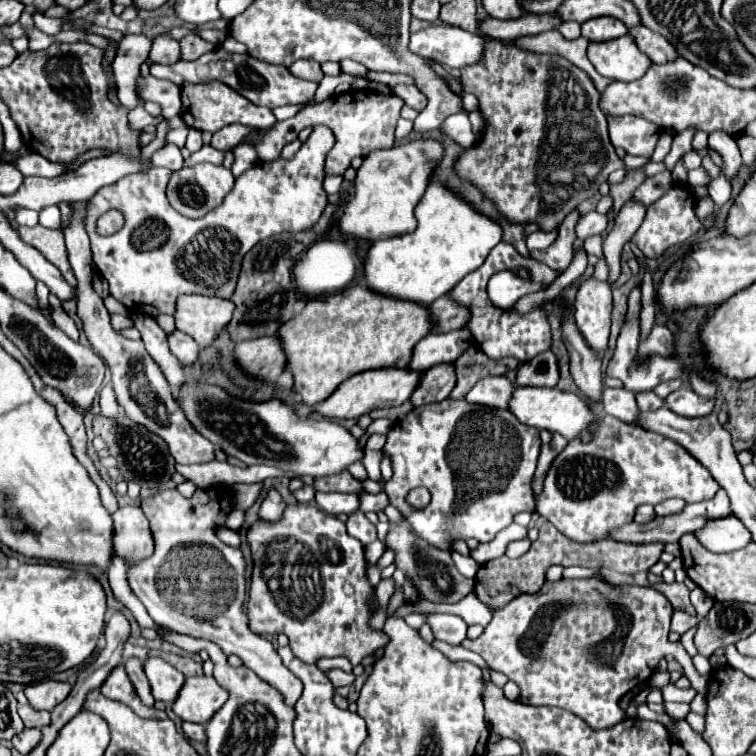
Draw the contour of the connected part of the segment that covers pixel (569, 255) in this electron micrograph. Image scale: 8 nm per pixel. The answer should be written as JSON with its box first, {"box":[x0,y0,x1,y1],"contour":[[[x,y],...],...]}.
{"box":[530,210,578,272],"contour":[[[574,210],[574,212],[570,212],[564,218],[562,226],[558,226],[560,234],[558,234],[556,242],[548,250],[544,250],[544,252],[538,252],[538,250],[530,252],[530,256],[538,258],[538,260],[542,260],[542,262],[546,262],[550,266],[554,266],[554,270],[558,270],[558,272],[564,272],[570,266],[572,258],[574,258],[574,252],[570,250],[570,242],[576,236],[576,232],[574,232],[576,220],[578,220],[578,212]]]}

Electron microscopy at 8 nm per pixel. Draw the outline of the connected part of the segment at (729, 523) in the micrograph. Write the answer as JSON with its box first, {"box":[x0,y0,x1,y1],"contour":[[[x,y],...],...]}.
{"box":[692,514,752,554],"contour":[[[730,514],[726,518],[710,520],[710,522],[706,522],[704,528],[694,530],[692,534],[698,538],[698,542],[702,546],[706,546],[710,552],[716,552],[716,554],[740,550],[742,546],[746,546],[752,540],[746,526],[742,526],[742,522],[738,522],[738,518],[734,518],[734,514]]]}

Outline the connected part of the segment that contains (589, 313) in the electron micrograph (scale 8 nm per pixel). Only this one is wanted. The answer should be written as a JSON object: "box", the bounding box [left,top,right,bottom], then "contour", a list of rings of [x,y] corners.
{"box":[574,278,612,352],"contour":[[[594,278],[582,282],[574,300],[574,322],[596,352],[608,350],[608,336],[612,324],[612,290],[608,282],[598,282]]]}

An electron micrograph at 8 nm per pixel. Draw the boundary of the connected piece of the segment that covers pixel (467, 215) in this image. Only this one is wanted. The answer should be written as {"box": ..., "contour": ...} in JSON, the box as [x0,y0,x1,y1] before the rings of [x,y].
{"box":[364,182,502,304],"contour":[[[432,182],[416,206],[418,228],[410,234],[378,240],[366,254],[364,280],[378,294],[432,304],[450,292],[466,274],[474,272],[502,240],[498,220],[480,214],[442,182]]]}

